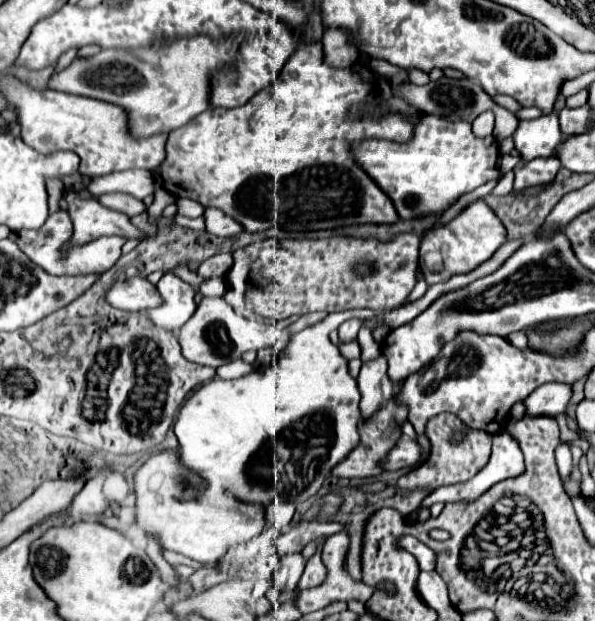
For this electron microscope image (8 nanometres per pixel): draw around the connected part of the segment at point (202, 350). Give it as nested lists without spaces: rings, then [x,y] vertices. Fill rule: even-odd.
[[[223,296],[217,298],[201,298],[195,314],[183,324],[177,332],[183,356],[189,362],[197,362],[201,366],[217,368],[221,364],[229,364],[231,360],[239,360],[247,350],[261,350],[265,346],[273,346],[281,338],[281,330],[271,322],[259,322],[239,316]]]

